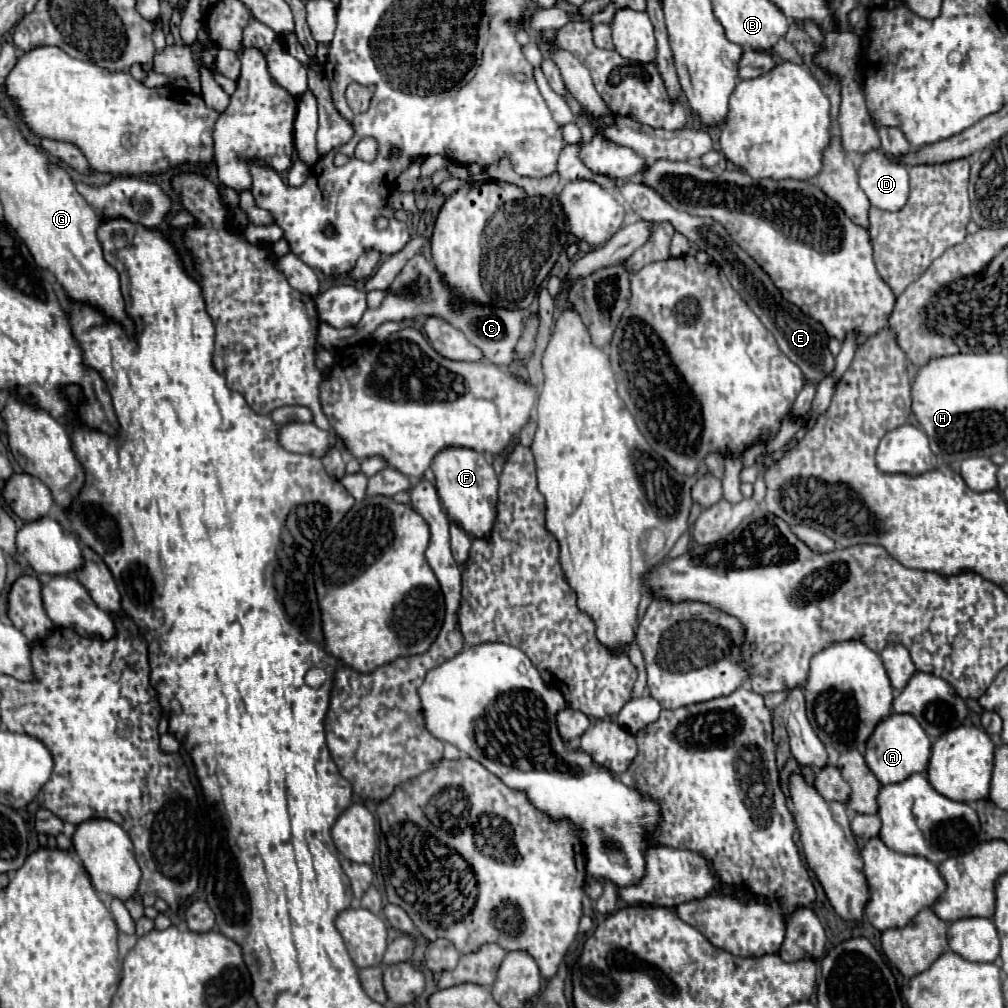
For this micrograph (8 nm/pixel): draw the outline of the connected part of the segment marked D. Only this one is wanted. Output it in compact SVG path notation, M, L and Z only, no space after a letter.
M868 150L862 156L858 168L860 188L868 196L870 204L896 212L906 204L908 196L908 172L906 166L888 156L884 150Z

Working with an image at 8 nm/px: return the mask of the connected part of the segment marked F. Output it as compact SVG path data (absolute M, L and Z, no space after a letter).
M448 446L440 450L432 460L432 472L436 478L436 490L448 516L456 520L470 536L488 536L492 520L496 520L498 500L498 476L488 460L470 448Z

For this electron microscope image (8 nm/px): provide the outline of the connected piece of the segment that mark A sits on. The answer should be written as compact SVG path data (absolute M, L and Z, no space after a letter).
M892 714L886 720L882 720L874 734L870 736L866 744L866 760L868 768L872 768L872 774L880 780L880 784L896 784L906 780L908 776L916 772L924 772L930 762L930 738L918 724L914 716L904 716L904 714Z

